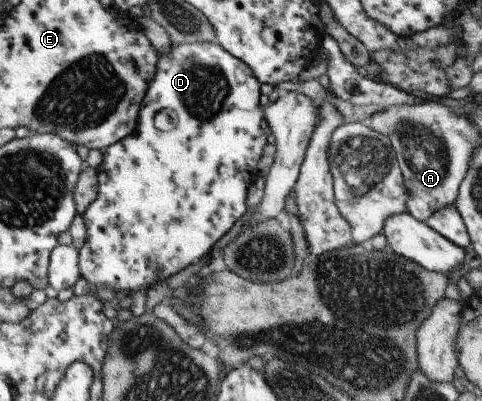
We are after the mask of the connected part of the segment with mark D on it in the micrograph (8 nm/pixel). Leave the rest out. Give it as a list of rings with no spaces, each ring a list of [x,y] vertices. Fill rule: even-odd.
[[[198,40],[196,43],[180,44],[171,42],[171,49],[167,53],[159,54],[154,79],[145,92],[136,128],[127,137],[118,140],[117,143],[111,144],[104,150],[102,164],[99,164],[97,168],[99,189],[96,200],[82,214],[86,227],[86,238],[84,245],[79,250],[79,271],[81,276],[91,284],[93,290],[96,284],[111,285],[116,292],[127,290],[130,294],[144,290],[144,288],[148,290],[155,283],[170,278],[173,274],[184,270],[186,266],[208,256],[212,246],[244,216],[247,209],[246,192],[248,192],[248,186],[260,175],[258,163],[263,148],[268,144],[266,137],[269,131],[265,109],[260,105],[260,85],[261,82],[254,76],[251,68],[226,52],[216,41]],[[162,110],[176,112],[176,126],[172,130],[162,131],[154,126],[154,116]]]

